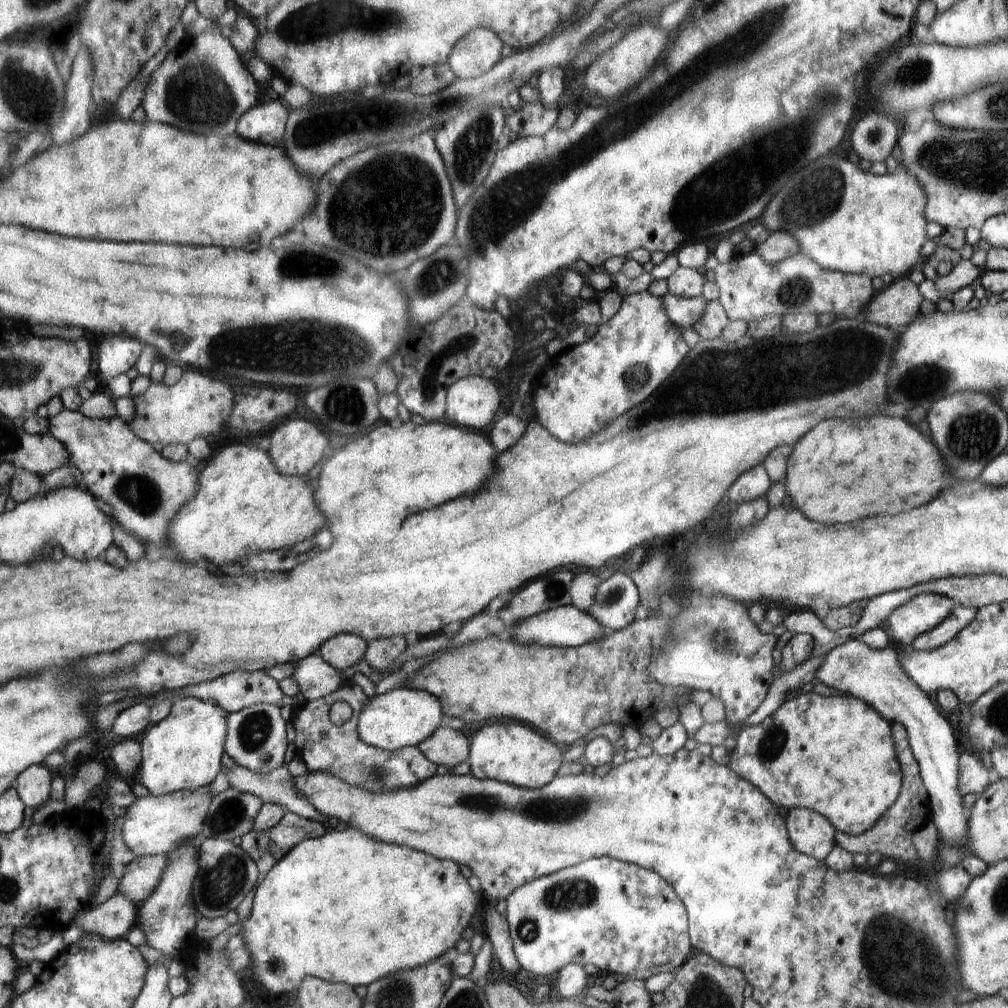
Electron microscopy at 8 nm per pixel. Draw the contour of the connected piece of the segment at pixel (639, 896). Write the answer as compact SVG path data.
M612 857L592 858L592 860L586 860L584 864L566 868L564 872L560 870L560 872L555 872L552 875L546 875L526 883L518 890L512 891L512 894L505 899L507 909L504 917L509 924L509 933L516 960L524 970L528 970L528 972L538 976L550 976L550 974L554 976L556 972L562 971L567 964L576 963L582 966L592 964L592 966L596 966L596 968L604 970L604 972L608 972L610 975L619 976L621 979L637 978L646 981L650 976L654 976L658 972L672 972L672 970L676 970L678 966L682 966L685 963L684 960L690 954L690 921L686 918L687 910L684 910L685 904L680 902L681 897L675 892L673 886L668 884L668 881L664 880L664 877L661 877L659 873L642 868L634 863L619 861Z

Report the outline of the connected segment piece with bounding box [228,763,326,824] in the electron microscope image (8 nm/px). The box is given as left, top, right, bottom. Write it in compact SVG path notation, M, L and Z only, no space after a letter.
M237 763L235 768L228 770L228 777L230 785L240 792L252 793L263 803L274 802L286 811L326 824L323 814L318 812L296 788L294 778L285 765L264 775L252 772Z

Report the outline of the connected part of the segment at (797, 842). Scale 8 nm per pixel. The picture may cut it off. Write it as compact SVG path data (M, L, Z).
M798 807L786 810L791 843L801 853L825 861L834 848L834 828L827 817L815 810Z

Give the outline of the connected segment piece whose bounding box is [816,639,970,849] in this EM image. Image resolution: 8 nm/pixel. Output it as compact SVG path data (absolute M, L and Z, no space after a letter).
M852 639L840 646L835 647L829 653L826 654L826 658L822 662L822 666L818 669L816 673L816 681L822 682L822 684L826 684L826 686L830 686L832 688L836 688L841 694L844 692L846 695L850 695L852 697L856 697L857 699L862 699L866 704L871 705L873 709L876 709L880 715L884 716L891 724L900 723L904 725L904 728L907 729L907 737L911 743L912 752L915 755L915 759L920 763L920 774L922 782L924 786L927 788L928 791L928 798L930 799L931 804L931 820L936 825L936 828L939 831L939 836L941 842L948 847L953 847L956 849L957 847L964 847L968 842L968 827L969 827L969 816L968 811L964 810L964 802L962 802L962 793L960 792L960 780L958 780L958 746L956 746L956 738L954 738L954 734L952 734L952 728L948 730L948 720L946 718L942 718L942 714L938 714L938 710L936 710L936 706L934 706L934 710L932 710L932 702L924 696L924 692L920 690L919 685L915 683L908 676L908 673L903 669L903 665L901 664L900 660L898 660L898 654L896 654L896 650L894 648L890 648L887 646L886 648L881 649L873 649L869 646L865 641L860 639Z

